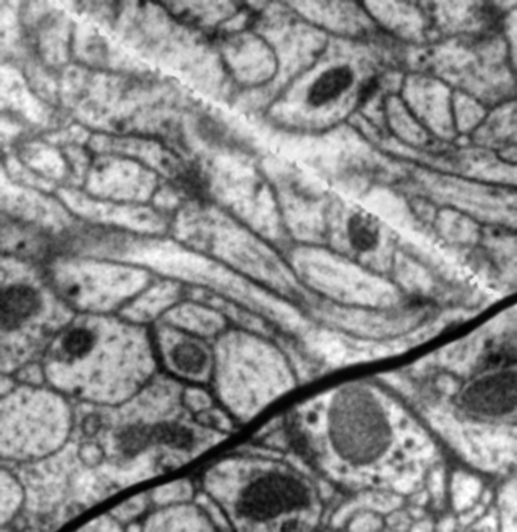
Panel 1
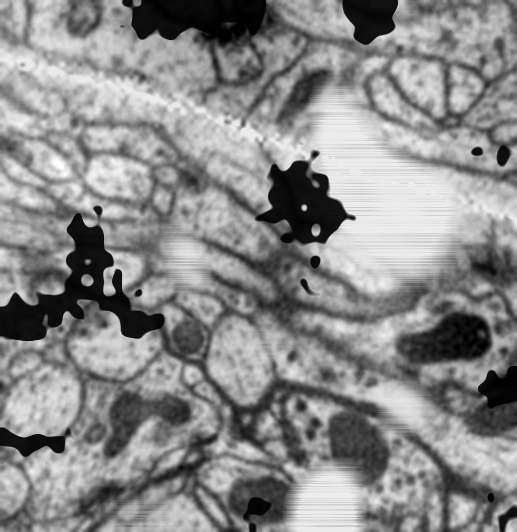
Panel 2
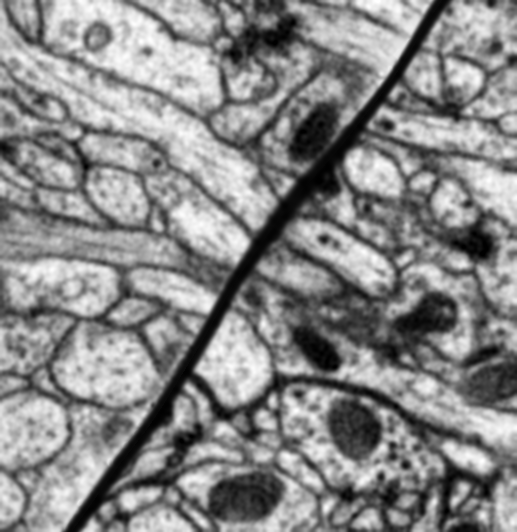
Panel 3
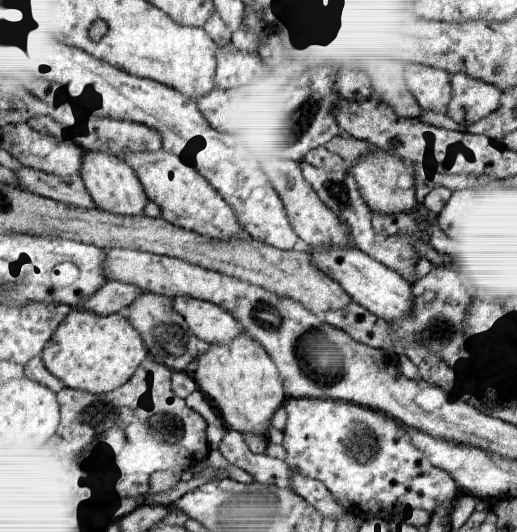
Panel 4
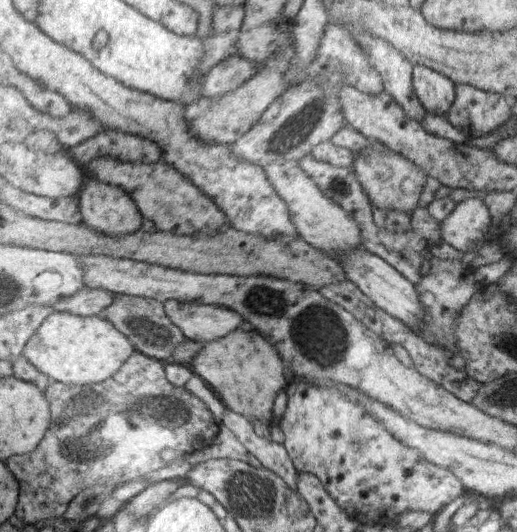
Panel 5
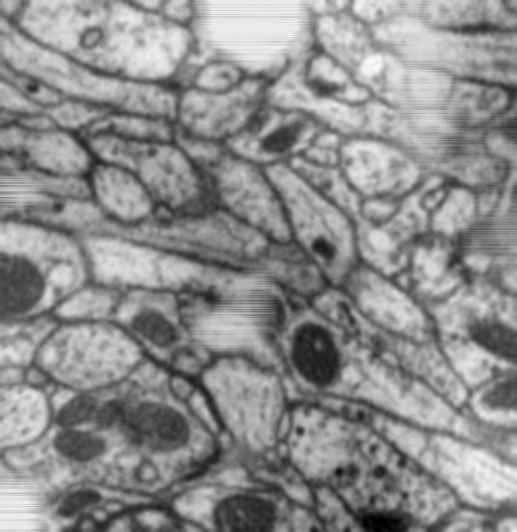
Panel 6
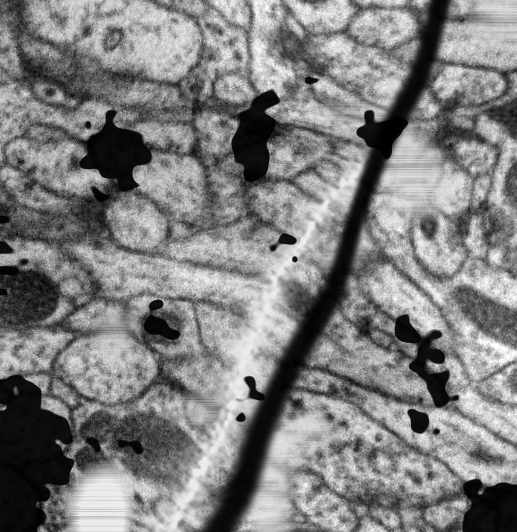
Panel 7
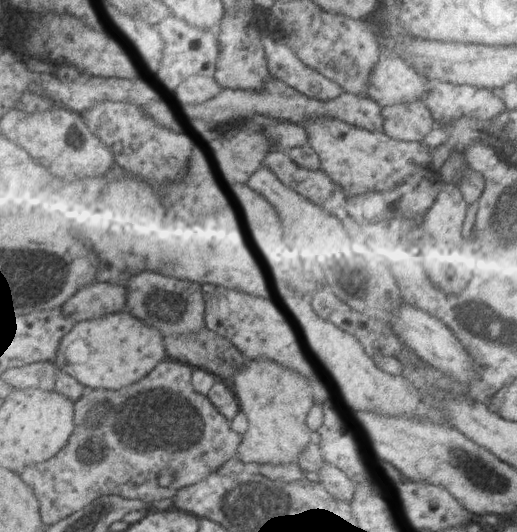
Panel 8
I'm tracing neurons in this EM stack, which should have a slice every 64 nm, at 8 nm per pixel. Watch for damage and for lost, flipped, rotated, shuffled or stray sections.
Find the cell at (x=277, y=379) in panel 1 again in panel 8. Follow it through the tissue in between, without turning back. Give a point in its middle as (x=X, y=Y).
(x=276, y=399)

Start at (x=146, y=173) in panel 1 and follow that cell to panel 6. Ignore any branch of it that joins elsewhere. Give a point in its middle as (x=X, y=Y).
(x=124, y=196)

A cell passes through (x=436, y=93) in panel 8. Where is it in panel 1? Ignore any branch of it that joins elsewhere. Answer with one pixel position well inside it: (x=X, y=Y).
(x=471, y=112)

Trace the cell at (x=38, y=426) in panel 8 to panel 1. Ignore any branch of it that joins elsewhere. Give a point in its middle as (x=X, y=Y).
(x=24, y=427)

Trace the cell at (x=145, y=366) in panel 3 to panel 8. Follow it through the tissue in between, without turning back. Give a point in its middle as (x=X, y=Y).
(x=112, y=353)

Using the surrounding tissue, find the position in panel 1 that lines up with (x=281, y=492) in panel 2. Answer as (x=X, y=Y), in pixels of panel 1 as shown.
(x=278, y=484)

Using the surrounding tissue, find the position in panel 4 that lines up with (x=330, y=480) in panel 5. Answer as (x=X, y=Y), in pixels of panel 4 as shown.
(x=337, y=482)

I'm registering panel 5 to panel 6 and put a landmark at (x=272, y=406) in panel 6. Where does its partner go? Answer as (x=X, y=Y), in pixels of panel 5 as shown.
(x=271, y=386)

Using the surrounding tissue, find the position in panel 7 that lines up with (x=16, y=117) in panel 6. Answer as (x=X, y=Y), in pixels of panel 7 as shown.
(x=29, y=130)

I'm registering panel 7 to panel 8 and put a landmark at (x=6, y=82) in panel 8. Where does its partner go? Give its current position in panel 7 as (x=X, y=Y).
(x=14, y=110)

